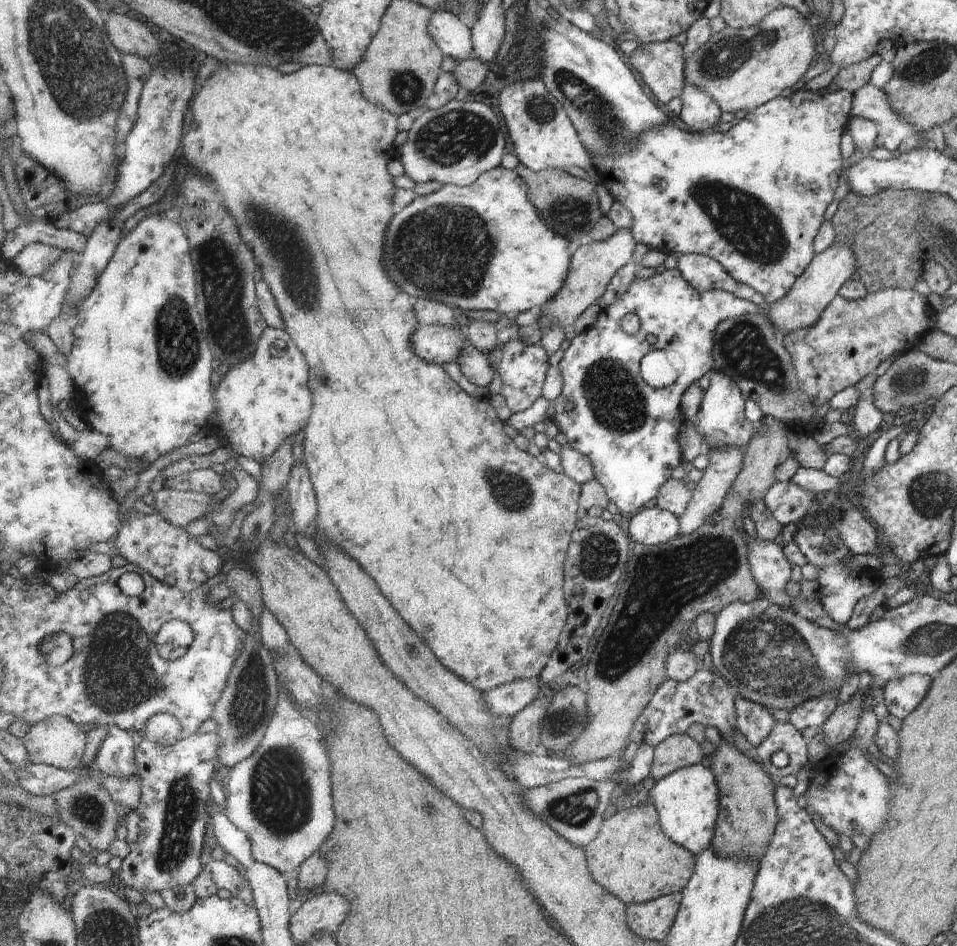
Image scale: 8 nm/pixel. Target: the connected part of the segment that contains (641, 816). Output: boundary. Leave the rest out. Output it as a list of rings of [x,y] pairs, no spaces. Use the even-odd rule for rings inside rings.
[[[654,804],[626,809],[606,820],[601,835],[586,851],[595,879],[627,905],[683,892],[697,864],[696,854],[668,836]]]

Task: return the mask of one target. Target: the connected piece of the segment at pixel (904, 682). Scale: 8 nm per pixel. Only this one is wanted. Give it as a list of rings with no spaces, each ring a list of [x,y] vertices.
[[[911,674],[883,683],[884,704],[889,714],[904,720],[924,700],[931,680],[931,676]]]

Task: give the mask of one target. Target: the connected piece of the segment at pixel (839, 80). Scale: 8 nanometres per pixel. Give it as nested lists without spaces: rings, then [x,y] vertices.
[[[875,53],[870,56],[868,60],[860,62],[860,64],[852,64],[848,68],[841,68],[840,72],[832,80],[829,88],[832,91],[837,91],[838,89],[845,89],[849,92],[856,92],[862,88],[864,84],[868,83],[870,76],[872,75],[872,70],[882,62],[881,56]]]

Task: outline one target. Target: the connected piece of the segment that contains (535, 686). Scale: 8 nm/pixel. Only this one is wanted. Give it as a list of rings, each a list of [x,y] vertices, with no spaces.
[[[522,679],[508,683],[483,694],[486,710],[495,717],[514,717],[541,697],[543,681]]]

